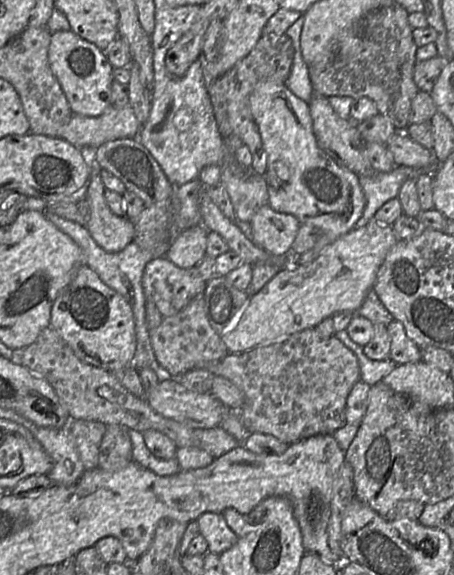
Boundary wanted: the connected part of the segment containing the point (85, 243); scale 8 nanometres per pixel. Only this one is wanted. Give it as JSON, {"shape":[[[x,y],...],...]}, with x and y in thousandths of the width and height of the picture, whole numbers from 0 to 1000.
{"shape":[[[97,370],[128,398],[148,407],[178,433],[185,459],[196,463],[220,485],[242,501],[267,511],[286,529],[297,558],[302,603],[293,623],[293,637],[304,643],[313,638],[339,638],[341,617],[333,602],[328,577],[322,570],[319,513],[313,497],[313,482],[319,463],[339,450],[337,442],[311,433],[295,421],[284,423],[269,437],[242,440],[227,435],[203,414],[189,393],[143,381],[126,372]]]}

